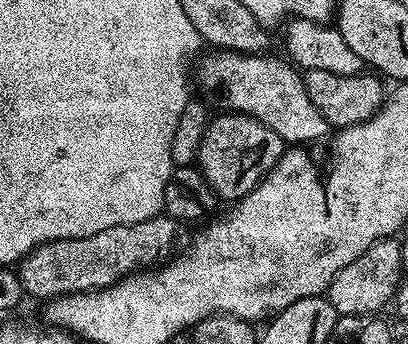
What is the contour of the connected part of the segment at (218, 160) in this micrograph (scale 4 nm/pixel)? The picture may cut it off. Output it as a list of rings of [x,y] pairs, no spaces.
[[[222,111],[204,131],[196,165],[212,187],[215,198],[222,200],[223,197],[226,203],[233,203],[240,201],[261,183],[266,173],[276,167],[283,152],[284,143],[276,131],[243,113]]]

